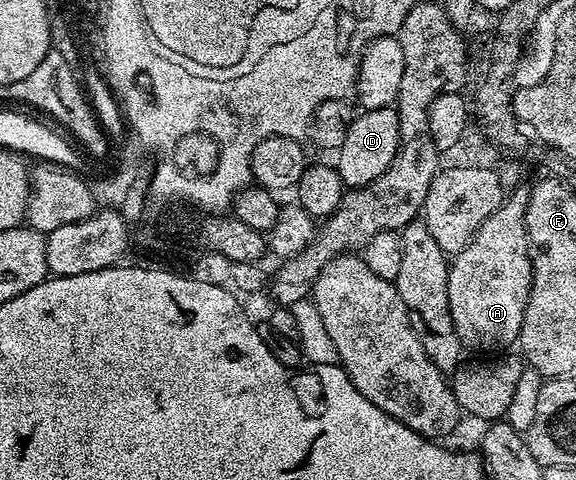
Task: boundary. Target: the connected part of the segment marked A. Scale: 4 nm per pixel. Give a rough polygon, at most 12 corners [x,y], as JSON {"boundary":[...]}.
{"boundary":[[530,187],[450,261],[462,347],[516,343],[533,281]]}

